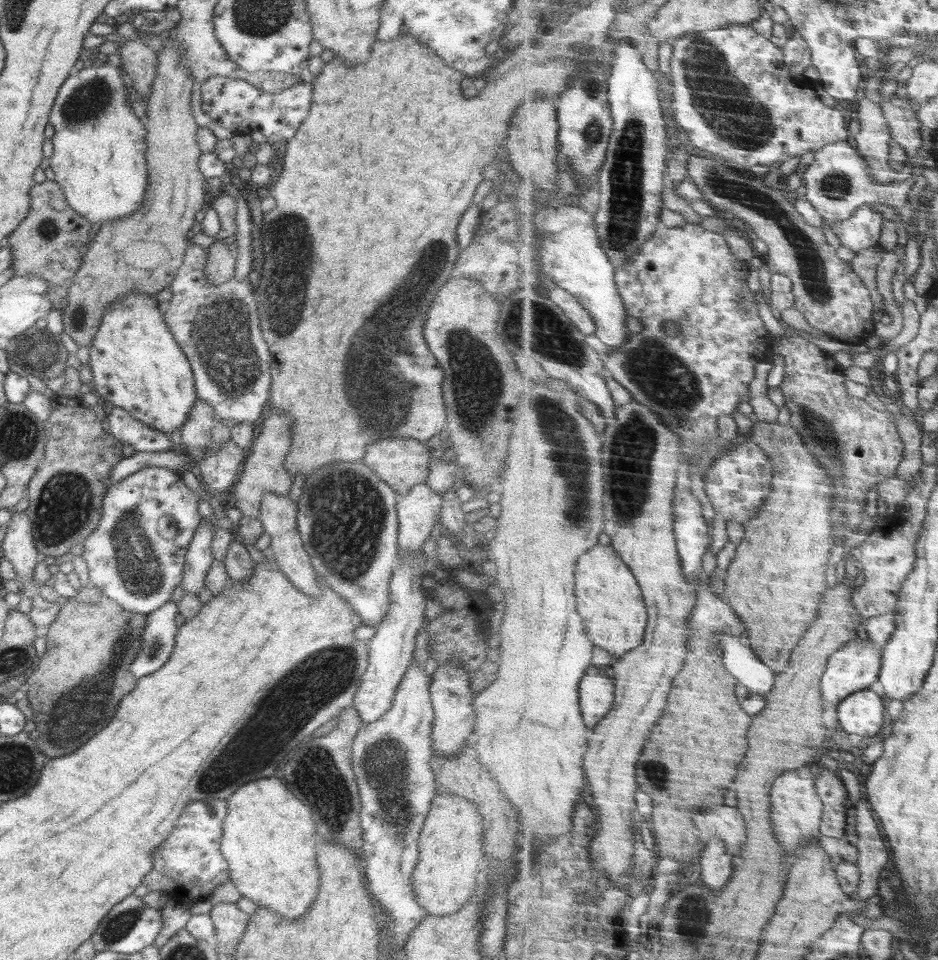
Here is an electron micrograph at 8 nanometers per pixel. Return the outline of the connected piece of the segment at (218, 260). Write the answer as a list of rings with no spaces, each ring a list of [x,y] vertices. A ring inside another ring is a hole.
[[[213,239],[206,252],[207,261],[203,272],[211,284],[222,284],[234,276],[236,253],[233,247],[224,245],[220,239]]]

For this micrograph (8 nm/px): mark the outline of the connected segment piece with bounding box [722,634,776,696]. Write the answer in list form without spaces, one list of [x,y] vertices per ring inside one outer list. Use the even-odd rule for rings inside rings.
[[[722,636],[722,648],[724,648],[724,658],[726,658],[726,666],[728,670],[744,684],[748,686],[752,692],[756,694],[770,694],[774,690],[776,684],[776,676],[774,672],[766,666],[766,670],[762,668],[764,664],[756,662],[756,654],[752,650],[748,650],[750,646],[746,646],[742,640],[734,638],[734,636]]]

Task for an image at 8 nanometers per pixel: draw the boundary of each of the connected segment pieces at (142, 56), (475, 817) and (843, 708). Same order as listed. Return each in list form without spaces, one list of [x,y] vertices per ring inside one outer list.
[[[126,39],[119,54],[122,69],[128,74],[128,78],[131,78],[133,88],[143,96],[144,101],[147,101],[151,82],[155,79],[157,54],[140,39]]]
[[[437,788],[436,796],[432,799],[432,806],[420,833],[417,868],[414,869],[410,878],[416,903],[427,915],[434,917],[454,915],[474,896],[485,860],[482,832],[484,832],[482,816],[472,802],[459,796],[448,796],[444,791],[440,792],[440,789]]]
[[[871,688],[851,694],[838,707],[838,722],[850,735],[877,736],[887,719],[887,703]]]

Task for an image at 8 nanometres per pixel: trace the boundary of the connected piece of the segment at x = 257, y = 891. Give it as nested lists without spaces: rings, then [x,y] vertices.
[[[262,778],[256,782],[248,782],[242,785],[240,790],[235,790],[234,794],[227,798],[228,814],[222,823],[223,835],[221,838],[221,853],[224,855],[229,866],[230,881],[234,884],[234,888],[240,892],[242,898],[247,898],[258,907],[268,906],[270,910],[276,910],[280,916],[284,918],[300,918],[308,906],[314,902],[316,894],[318,894],[318,866],[316,866],[316,824],[310,818],[310,808],[304,806],[291,790],[284,786],[284,782],[280,778]]]

